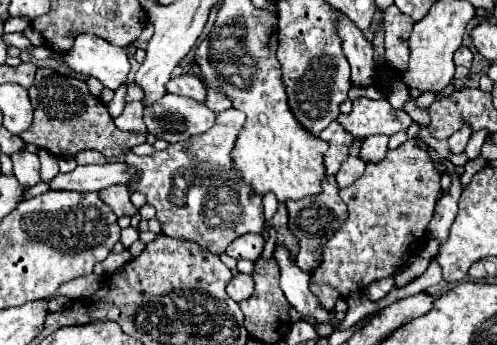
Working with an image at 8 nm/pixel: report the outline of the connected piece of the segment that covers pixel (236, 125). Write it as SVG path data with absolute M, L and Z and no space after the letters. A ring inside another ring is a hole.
M228 109L216 115L216 123L210 131L190 137L182 143L168 145L168 149L156 151L150 157L136 157L132 151L126 151L124 163L142 171L142 175L138 175L138 183L130 183L128 191L146 195L146 203L156 209L156 219L160 221L164 235L190 239L200 247L206 247L210 253L222 255L228 243L240 235L264 231L262 197L256 195L248 185L240 183L232 173L230 153L238 133L244 127L244 121L244 113ZM208 169L216 173L206 175ZM220 175L222 185L210 185L210 181L218 179ZM174 187L182 189L182 199L174 197Z

